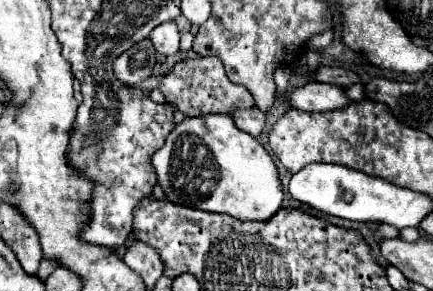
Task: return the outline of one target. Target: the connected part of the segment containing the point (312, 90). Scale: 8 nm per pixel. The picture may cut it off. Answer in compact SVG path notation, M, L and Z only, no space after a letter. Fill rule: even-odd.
M310 81L298 87L290 97L290 105L302 111L334 111L350 103L346 89L320 81Z

